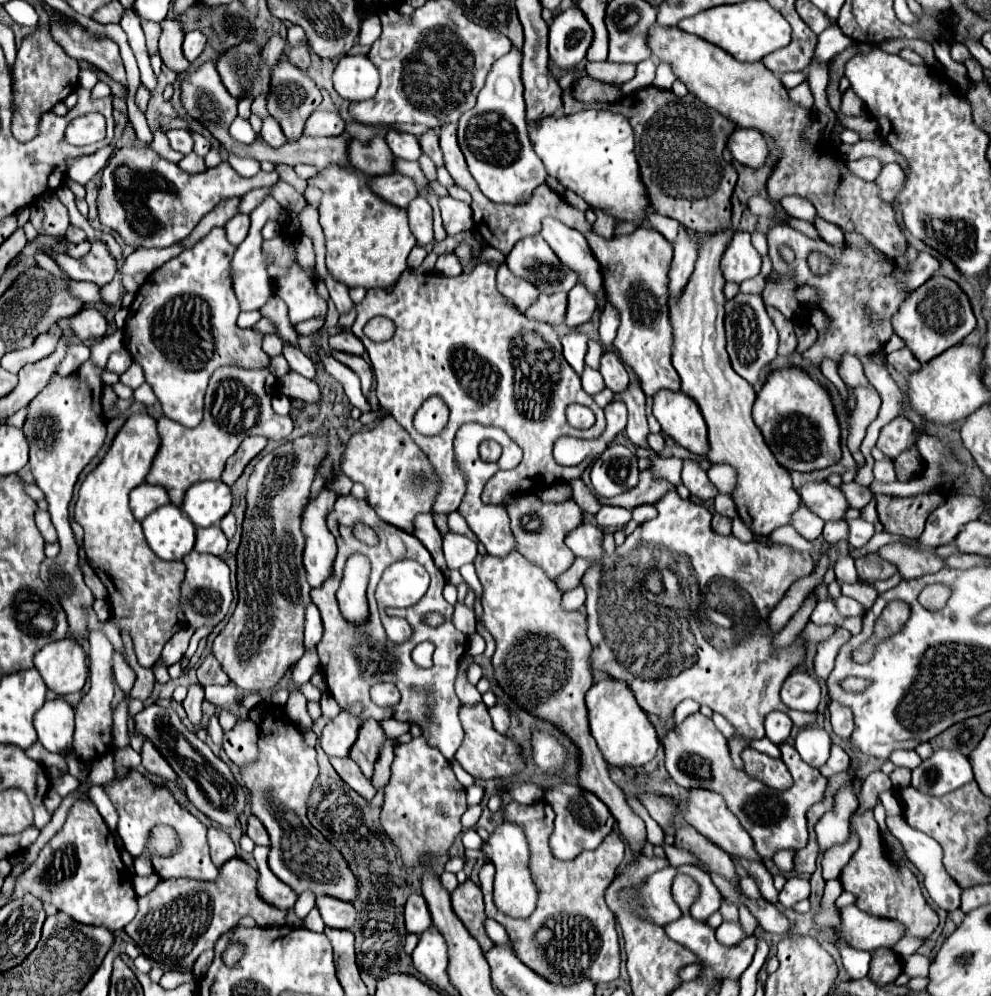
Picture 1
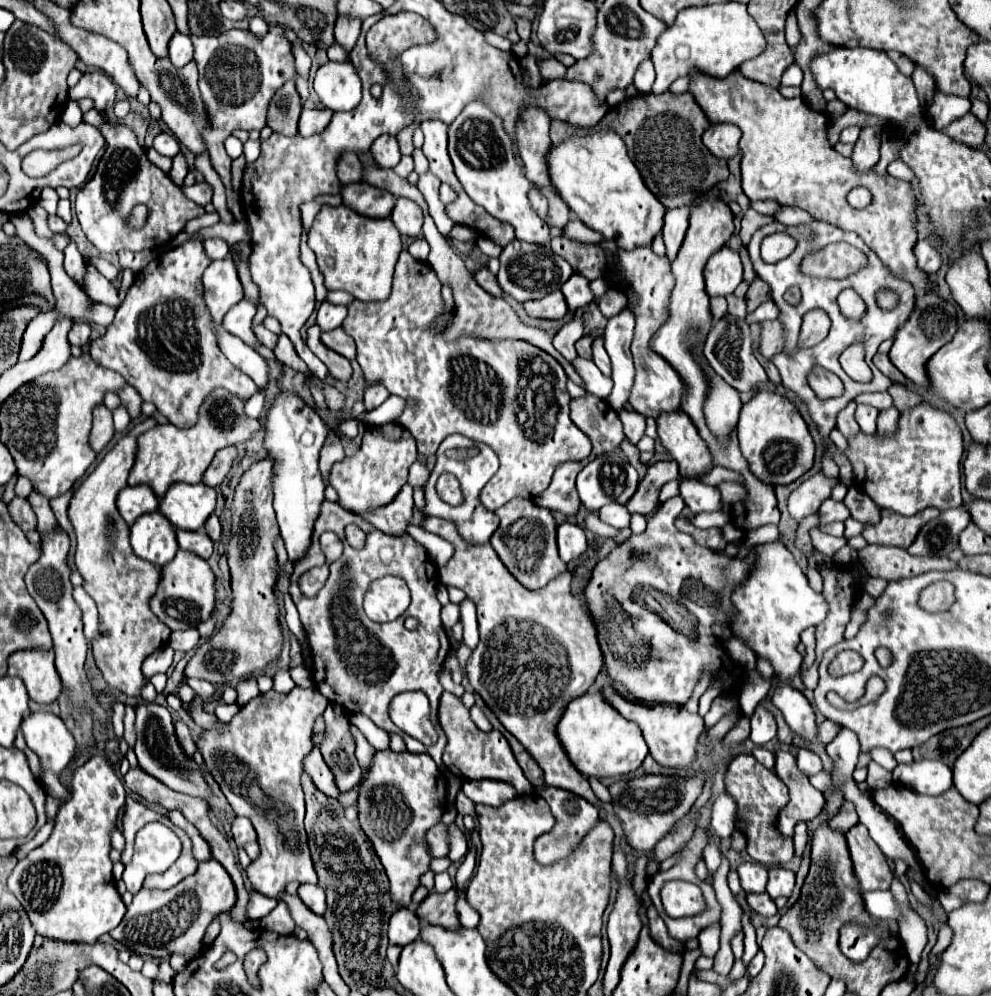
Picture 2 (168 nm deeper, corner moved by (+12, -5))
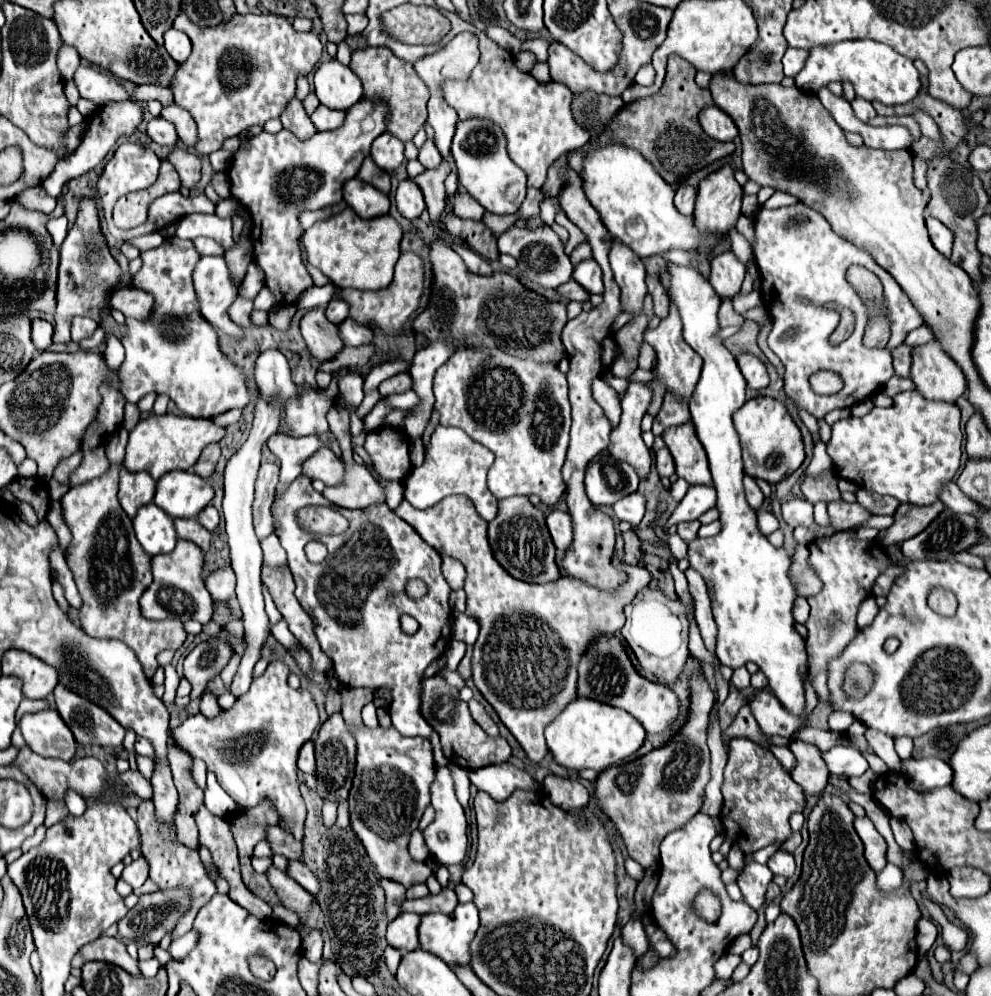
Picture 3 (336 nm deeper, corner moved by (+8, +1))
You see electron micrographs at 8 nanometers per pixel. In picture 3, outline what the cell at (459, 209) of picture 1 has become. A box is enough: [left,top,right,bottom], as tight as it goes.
[418,138,442,170]

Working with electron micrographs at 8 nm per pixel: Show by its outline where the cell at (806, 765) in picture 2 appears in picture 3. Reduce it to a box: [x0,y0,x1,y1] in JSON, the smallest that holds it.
[822,746,868,776]

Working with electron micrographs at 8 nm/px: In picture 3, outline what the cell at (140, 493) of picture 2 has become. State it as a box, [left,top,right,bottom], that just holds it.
[118,468,156,518]

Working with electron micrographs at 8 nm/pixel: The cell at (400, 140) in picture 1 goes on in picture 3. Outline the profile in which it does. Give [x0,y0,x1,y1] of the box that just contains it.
[370,132,404,170]

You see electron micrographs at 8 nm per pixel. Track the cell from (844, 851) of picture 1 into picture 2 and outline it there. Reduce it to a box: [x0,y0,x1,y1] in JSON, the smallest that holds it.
[830,802,858,832]

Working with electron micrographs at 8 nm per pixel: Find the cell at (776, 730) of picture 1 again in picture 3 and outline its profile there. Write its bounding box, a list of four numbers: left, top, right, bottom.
[750,690,802,738]

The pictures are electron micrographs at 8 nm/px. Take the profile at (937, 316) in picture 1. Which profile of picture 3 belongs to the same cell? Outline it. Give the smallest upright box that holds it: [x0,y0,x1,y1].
[912,338,966,402]

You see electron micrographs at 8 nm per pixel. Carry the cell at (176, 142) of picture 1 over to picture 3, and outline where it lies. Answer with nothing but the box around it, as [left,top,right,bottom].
[148,118,178,148]

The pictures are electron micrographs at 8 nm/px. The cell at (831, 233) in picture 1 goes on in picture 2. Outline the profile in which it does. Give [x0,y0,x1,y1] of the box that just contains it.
[774,206,812,226]

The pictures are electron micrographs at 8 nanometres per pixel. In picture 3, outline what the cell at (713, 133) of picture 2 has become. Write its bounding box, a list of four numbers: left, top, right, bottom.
[700,106,738,142]

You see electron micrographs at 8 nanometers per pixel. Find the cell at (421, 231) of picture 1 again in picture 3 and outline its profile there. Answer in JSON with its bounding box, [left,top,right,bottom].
[396,180,426,220]

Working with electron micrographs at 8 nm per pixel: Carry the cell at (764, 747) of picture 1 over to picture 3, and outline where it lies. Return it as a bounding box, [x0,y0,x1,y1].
[770,746,794,770]

